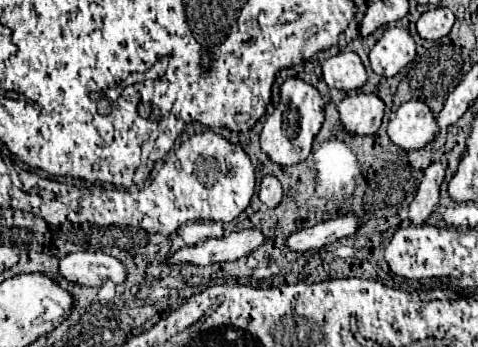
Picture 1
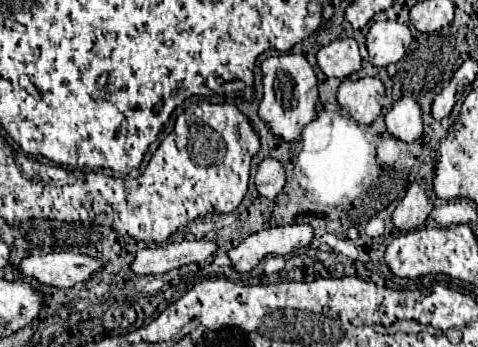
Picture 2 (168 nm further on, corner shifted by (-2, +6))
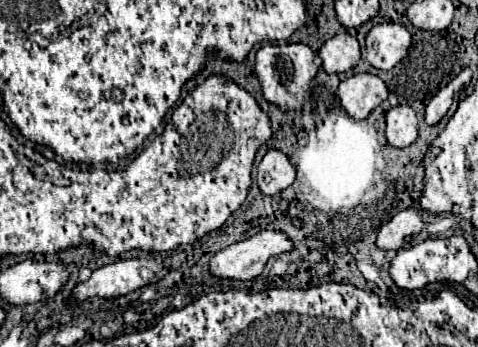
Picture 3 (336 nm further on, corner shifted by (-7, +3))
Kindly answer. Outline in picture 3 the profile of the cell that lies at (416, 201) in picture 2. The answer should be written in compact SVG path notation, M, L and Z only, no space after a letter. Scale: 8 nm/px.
M414 207L404 209L404 211L396 213L386 225L382 225L376 245L380 249L396 249L398 251L398 249L406 247L422 229L424 229L424 223L422 223L420 213Z

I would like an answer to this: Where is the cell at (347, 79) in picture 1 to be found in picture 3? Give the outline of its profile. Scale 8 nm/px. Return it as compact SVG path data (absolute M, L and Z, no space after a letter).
M340 33L322 45L318 55L324 61L326 73L346 73L360 63L360 45L354 35Z

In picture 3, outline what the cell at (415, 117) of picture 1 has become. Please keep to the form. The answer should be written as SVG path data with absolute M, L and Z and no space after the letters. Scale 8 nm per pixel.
M410 105L392 107L386 113L386 139L394 147L408 147L418 139L418 117Z

